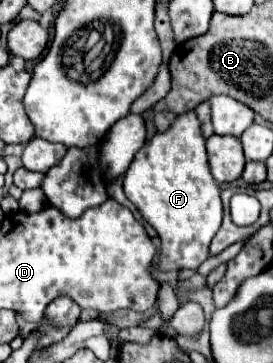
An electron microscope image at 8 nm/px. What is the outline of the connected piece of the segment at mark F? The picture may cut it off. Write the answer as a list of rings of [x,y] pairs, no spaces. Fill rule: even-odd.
[[[194,111],[178,115],[168,131],[156,133],[144,143],[124,175],[124,191],[158,231],[162,241],[160,267],[164,271],[198,269],[210,257],[208,245],[222,223],[222,199],[206,161],[206,139]]]

